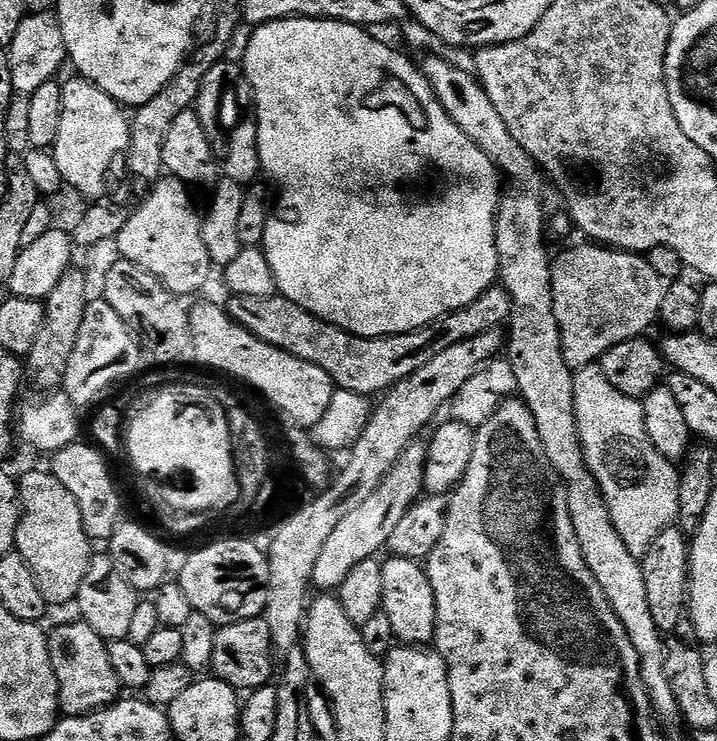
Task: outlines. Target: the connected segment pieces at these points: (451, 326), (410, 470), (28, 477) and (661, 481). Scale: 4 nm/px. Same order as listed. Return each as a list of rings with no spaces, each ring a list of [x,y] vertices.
[[[502,286],[488,288],[481,296],[474,298],[474,302],[470,302],[470,306],[462,306],[458,310],[447,312],[442,318],[438,318],[418,330],[403,332],[397,336],[383,336],[382,338],[362,338],[358,334],[350,334],[330,322],[319,320],[314,314],[302,310],[302,306],[290,302],[279,294],[265,300],[232,296],[229,301],[229,304],[226,304],[228,315],[243,328],[250,330],[250,334],[254,334],[270,346],[286,350],[294,358],[305,360],[314,366],[322,366],[322,370],[326,370],[326,374],[330,374],[333,384],[339,391],[353,392],[369,398],[375,397],[375,392],[384,394],[388,389],[395,388],[397,384],[410,378],[410,374],[414,374],[414,370],[422,370],[422,366],[426,366],[426,362],[430,362],[436,355],[442,354],[442,350],[448,349],[449,346],[455,346],[458,342],[466,342],[466,338],[478,338],[478,334],[482,334],[486,330],[507,325],[512,318],[510,294]]]
[[[420,438],[413,440],[406,450],[402,450],[402,456],[398,462],[394,462],[386,478],[382,478],[378,490],[374,490],[374,494],[370,494],[362,506],[357,506],[350,514],[346,514],[346,518],[342,518],[342,522],[338,522],[334,534],[330,534],[326,546],[322,546],[318,566],[314,566],[312,582],[317,589],[339,589],[340,584],[346,582],[346,574],[350,574],[358,562],[366,562],[366,558],[376,556],[379,548],[383,549],[387,545],[394,526],[402,522],[402,514],[409,512],[425,491],[424,467],[427,457],[427,443]]]
[[[50,470],[44,472],[28,472],[19,477],[20,490],[20,525],[16,531],[15,551],[30,562],[30,570],[34,570],[34,578],[38,578],[38,590],[42,590],[42,598],[46,598],[49,606],[56,604],[72,604],[76,595],[80,593],[82,578],[86,578],[88,565],[92,563],[94,555],[84,523],[82,510],[78,510],[78,502],[74,502],[74,494],[58,482],[58,478]]]
[[[599,367],[581,368],[574,376],[574,410],[576,425],[580,431],[580,442],[588,469],[600,483],[604,500],[608,503],[610,518],[622,542],[635,554],[642,554],[662,534],[662,530],[673,527],[678,520],[678,486],[680,472],[673,461],[662,458],[650,442],[644,425],[644,406],[639,399],[622,394],[606,382]]]

